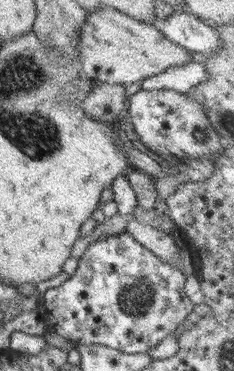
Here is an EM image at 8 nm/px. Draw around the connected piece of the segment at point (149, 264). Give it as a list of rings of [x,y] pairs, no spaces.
[[[116,233],[91,241],[77,259],[75,271],[59,286],[45,290],[39,317],[44,322],[41,335],[58,335],[74,347],[101,345],[123,354],[147,353],[180,325],[192,304],[183,291],[185,276],[135,241],[129,233]]]

